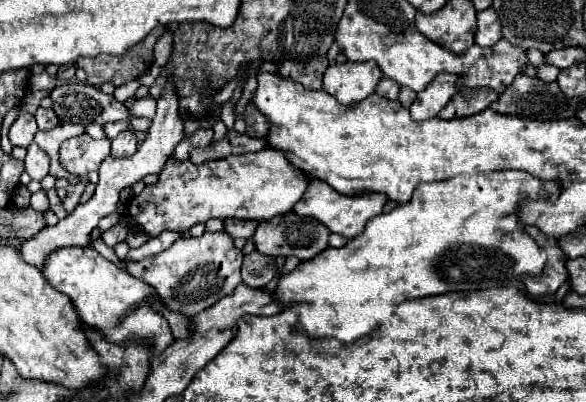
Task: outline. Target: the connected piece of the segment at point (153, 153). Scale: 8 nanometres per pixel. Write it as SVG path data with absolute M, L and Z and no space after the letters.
M169 86L169 90L157 100L157 114L153 118L153 124L147 132L145 142L139 146L139 150L129 156L129 158L105 158L105 162L99 166L99 182L97 182L97 190L93 194L93 198L85 204L79 204L65 220L61 220L57 226L47 226L41 232L37 232L33 238L25 240L19 248L21 258L37 268L43 268L47 258L51 256L53 250L63 248L63 246L89 246L89 234L93 228L97 228L97 222L115 212L117 202L119 202L119 192L123 188L131 188L135 182L139 182L143 176L147 174L159 174L161 168L165 166L167 158L171 156L173 148L185 138L185 128L183 128L183 120L177 112L177 96L173 92L173 86Z

